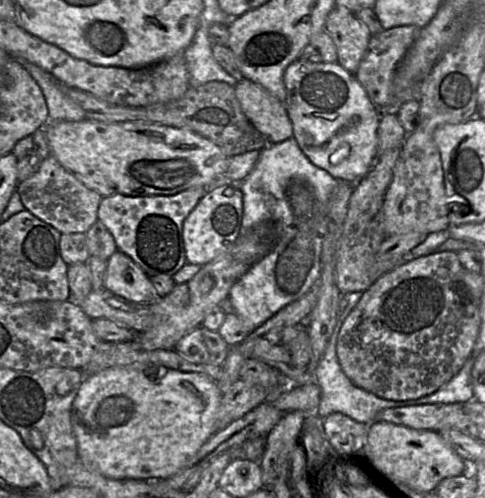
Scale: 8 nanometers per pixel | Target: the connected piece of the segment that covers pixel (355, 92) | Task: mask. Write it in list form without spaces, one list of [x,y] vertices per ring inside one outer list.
[[[298,57],[285,69],[283,80],[286,89],[284,105],[292,123],[293,138],[303,153],[314,165],[324,169],[337,180],[353,184],[362,180],[379,156],[378,127],[382,111],[371,101],[355,75],[337,62],[315,63]]]

